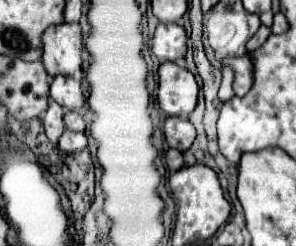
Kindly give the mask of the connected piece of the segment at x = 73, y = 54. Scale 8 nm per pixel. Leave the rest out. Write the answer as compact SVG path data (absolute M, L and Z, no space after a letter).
M80 24L50 26L42 34L42 62L46 72L54 78L58 74L74 76L82 66L82 34Z

